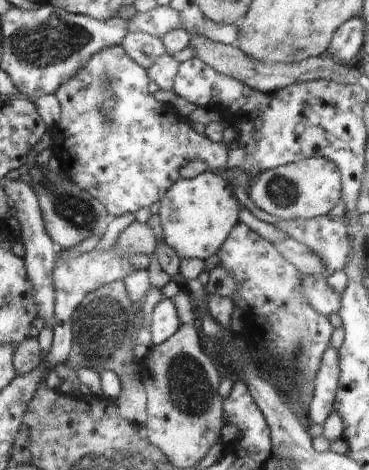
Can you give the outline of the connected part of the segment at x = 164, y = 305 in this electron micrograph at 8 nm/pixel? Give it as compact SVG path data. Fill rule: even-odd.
M170 298L159 301L150 315L150 331L153 345L164 343L180 329L181 321Z

